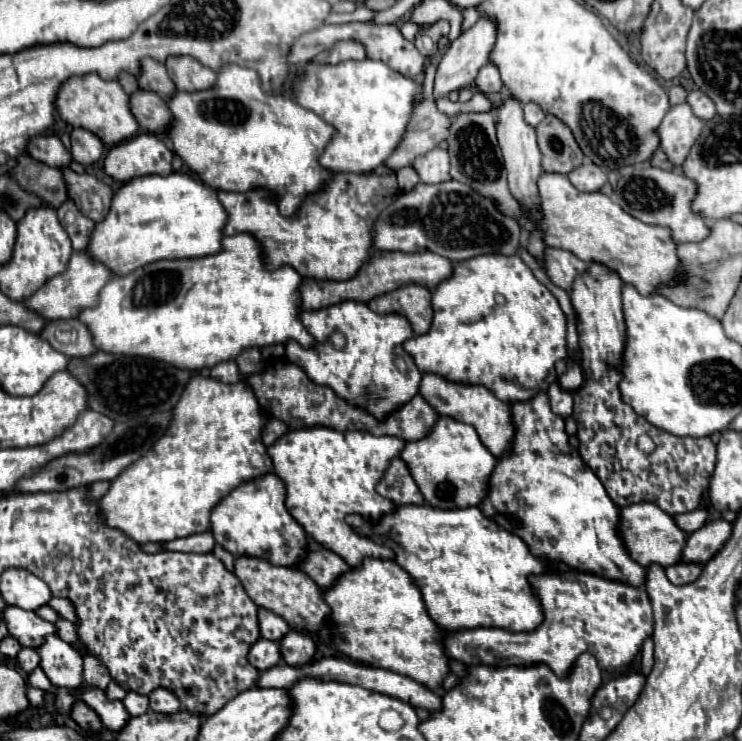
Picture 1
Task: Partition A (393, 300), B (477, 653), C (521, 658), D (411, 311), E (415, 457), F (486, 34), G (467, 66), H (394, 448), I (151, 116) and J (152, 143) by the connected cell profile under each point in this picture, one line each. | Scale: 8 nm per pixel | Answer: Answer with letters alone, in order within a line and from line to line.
A D
B C
E
F G
H
I
J

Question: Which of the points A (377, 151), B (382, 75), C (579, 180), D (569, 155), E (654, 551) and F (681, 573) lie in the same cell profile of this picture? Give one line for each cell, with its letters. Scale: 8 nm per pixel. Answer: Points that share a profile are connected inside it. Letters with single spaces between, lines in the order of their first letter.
A B
C
D
E
F

